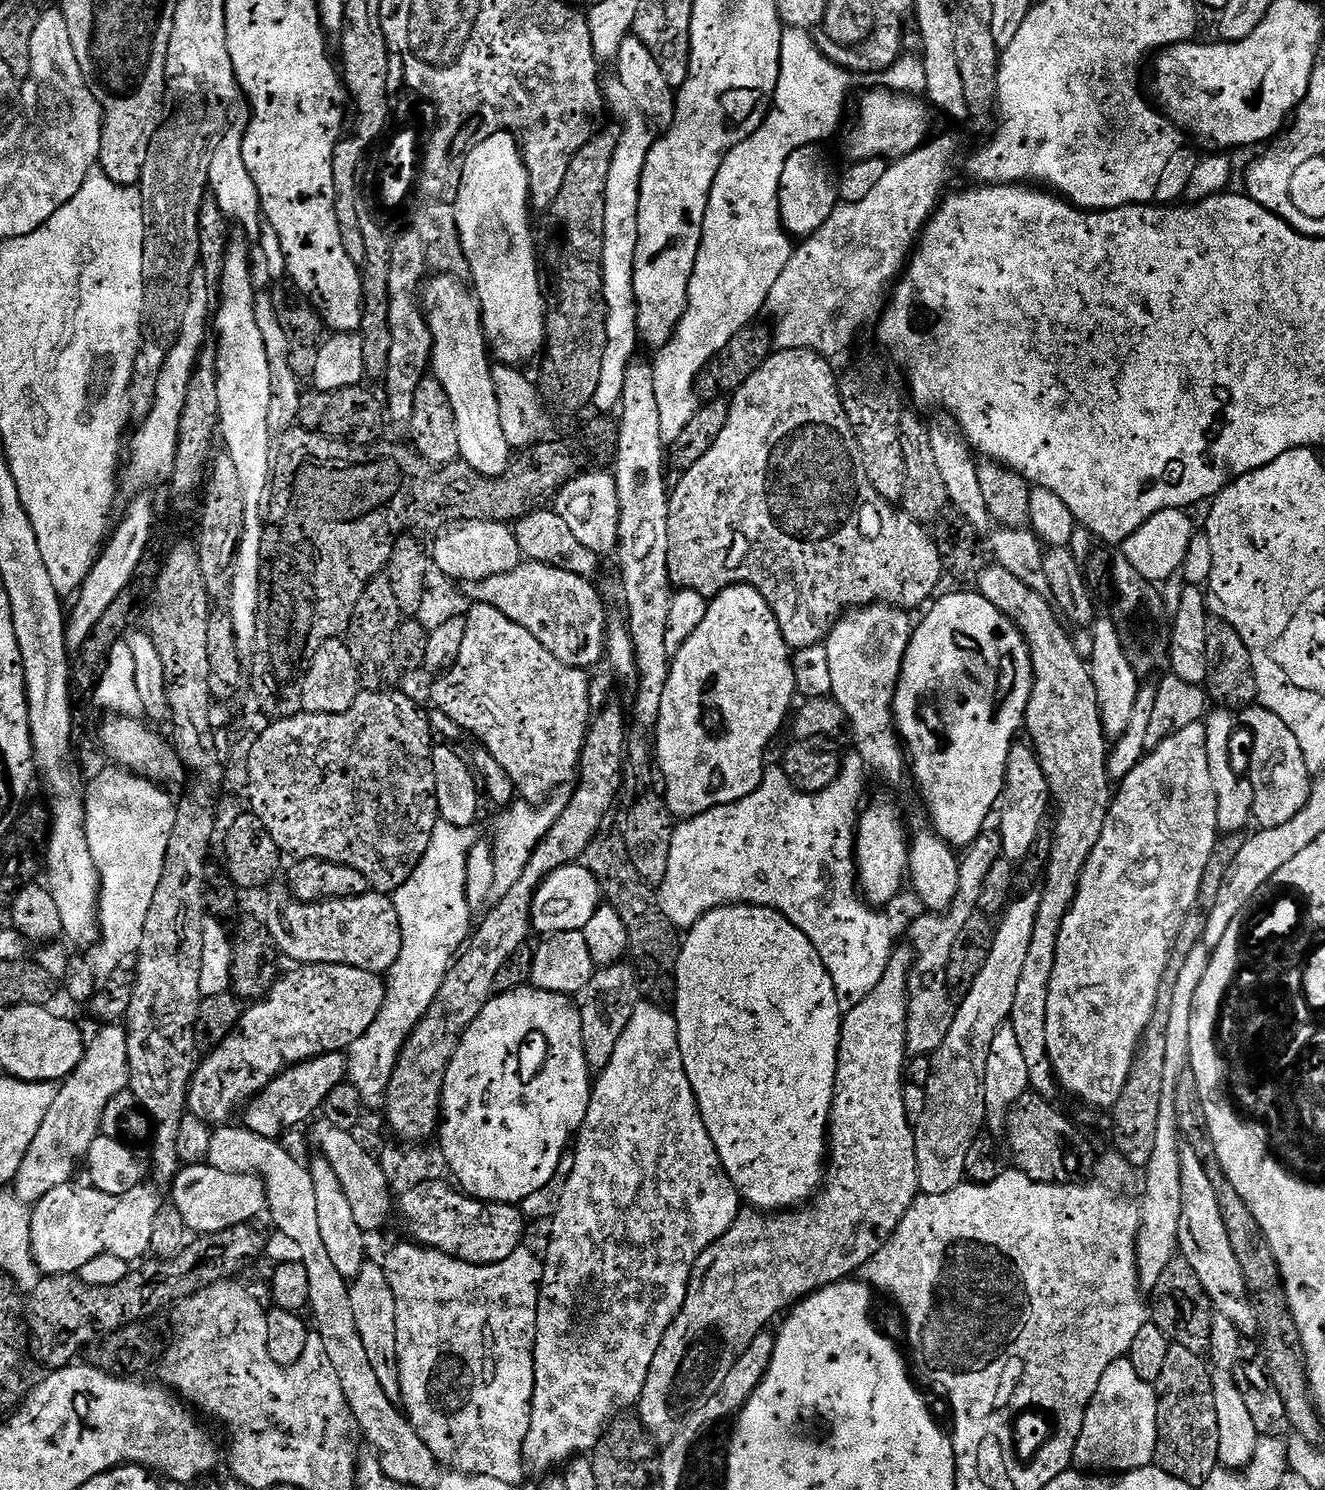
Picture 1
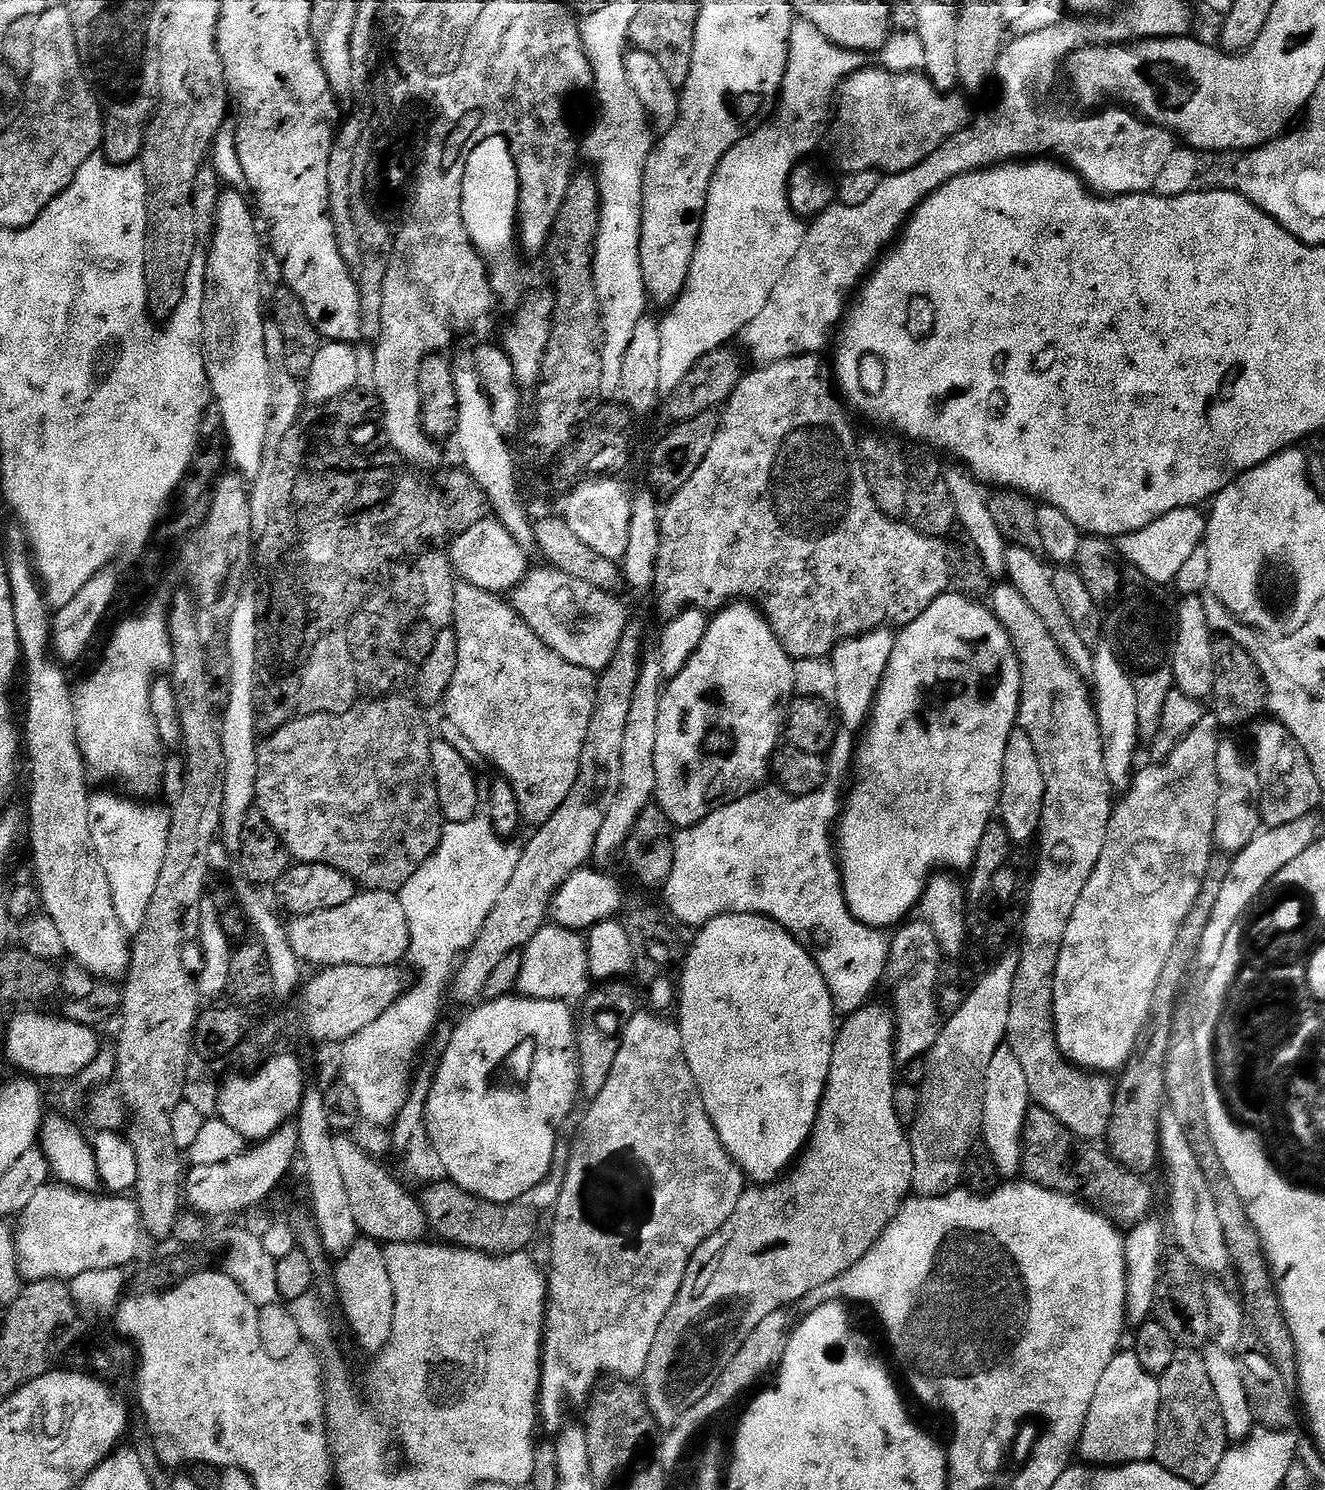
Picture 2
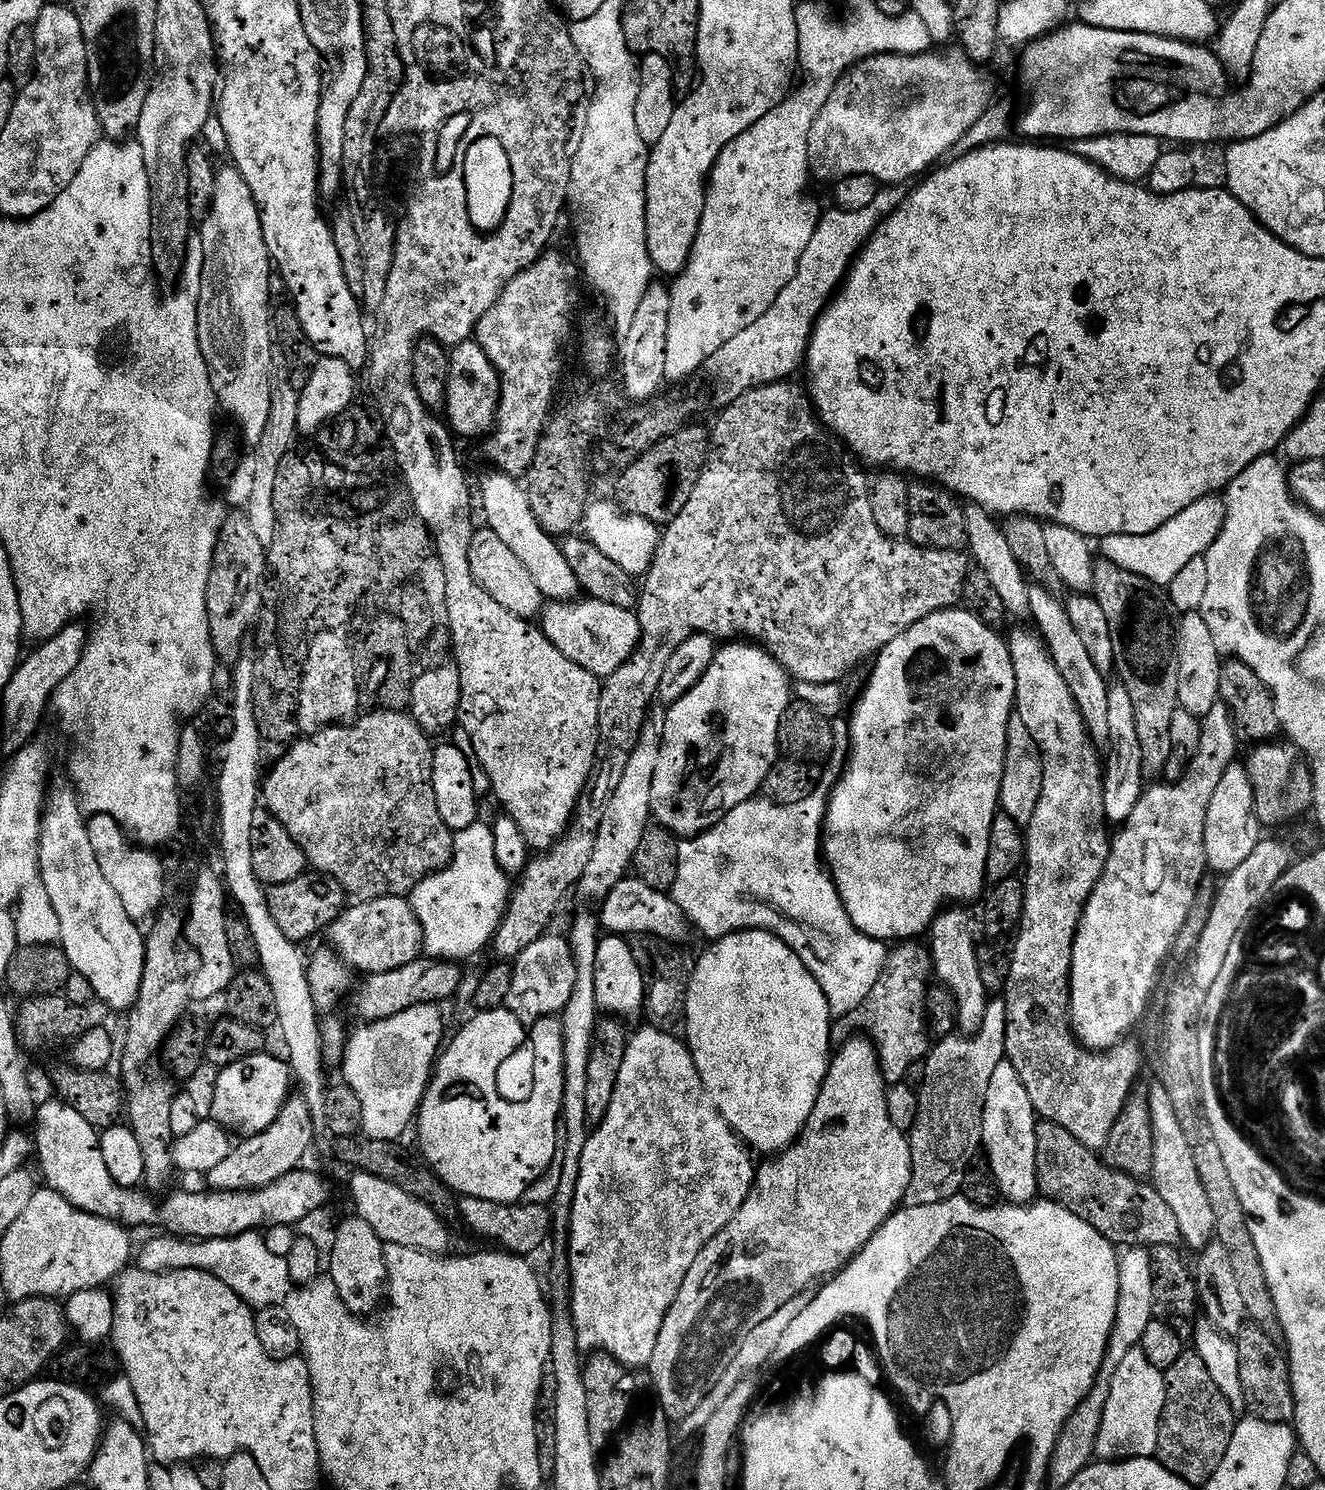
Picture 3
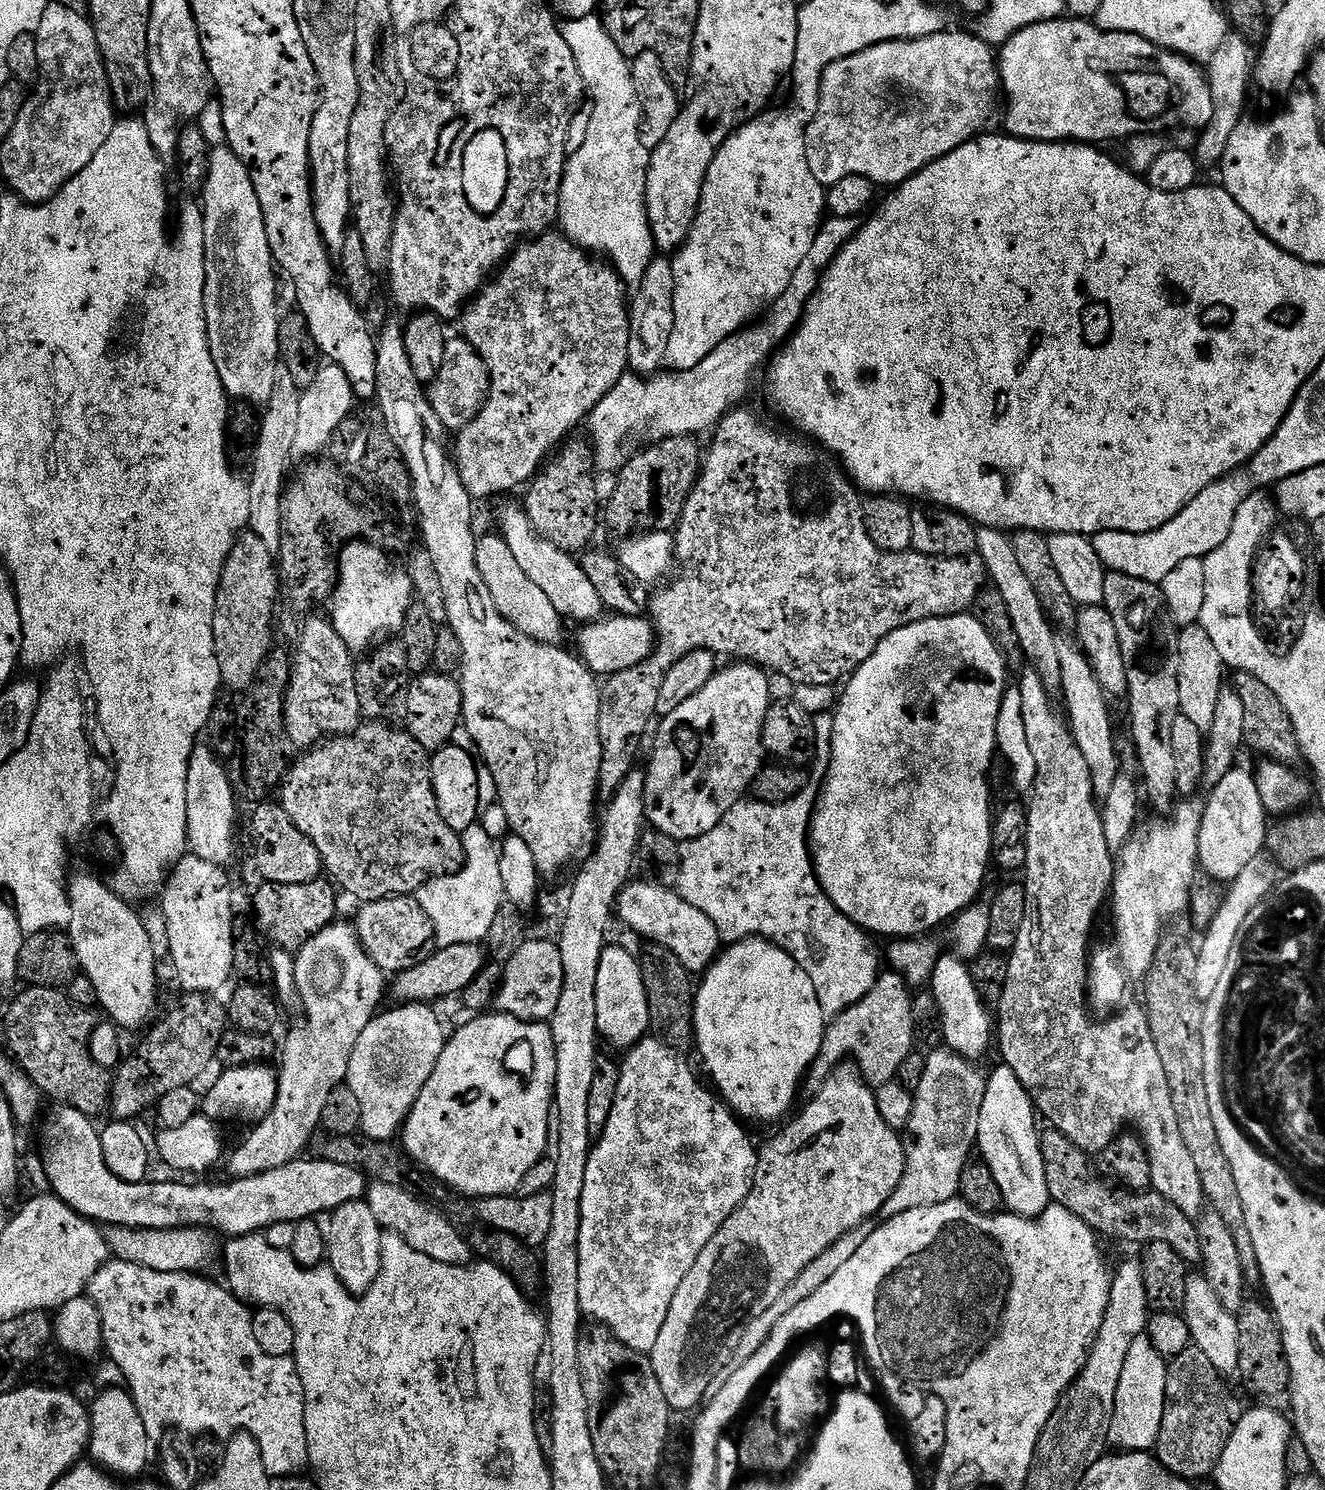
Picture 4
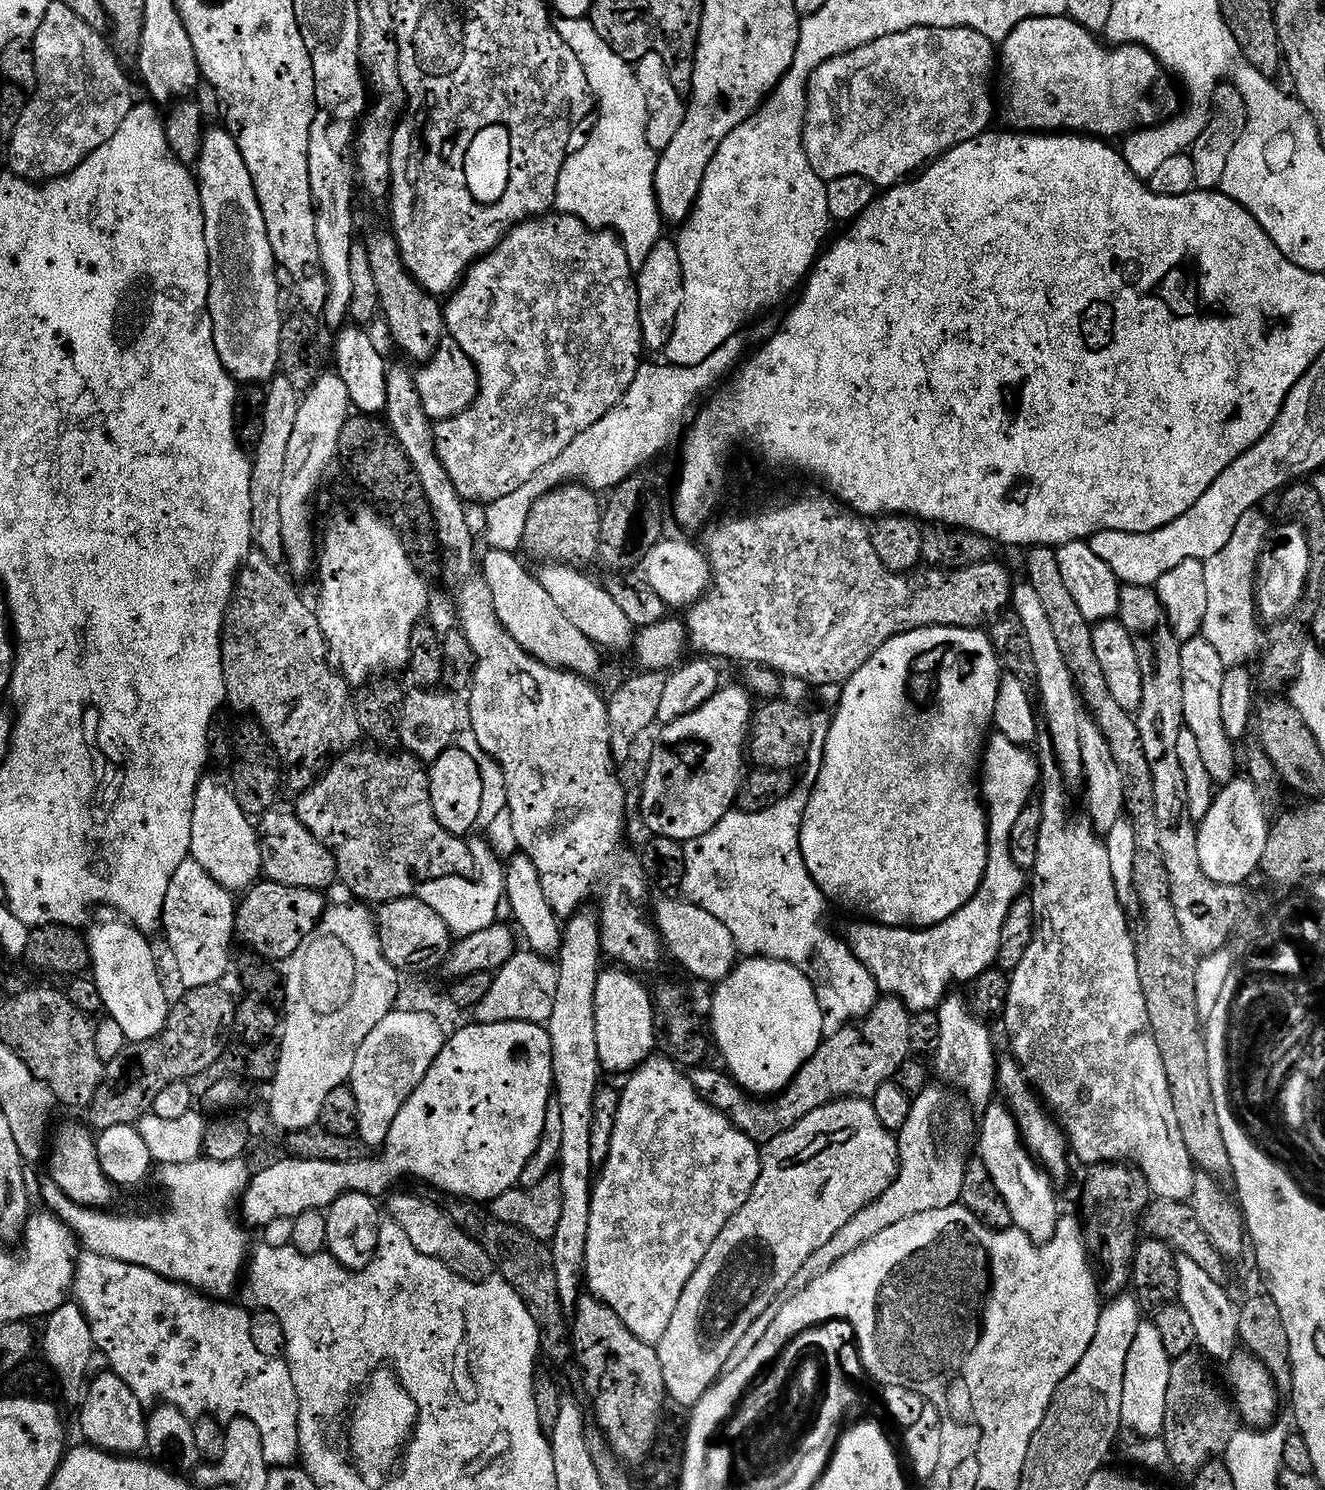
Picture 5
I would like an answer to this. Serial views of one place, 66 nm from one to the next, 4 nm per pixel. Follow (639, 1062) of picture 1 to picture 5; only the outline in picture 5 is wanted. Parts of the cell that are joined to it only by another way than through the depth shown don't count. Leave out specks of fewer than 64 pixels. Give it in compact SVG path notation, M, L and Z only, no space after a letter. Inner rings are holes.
M653 1054L627 1077L628 1085L620 1092L610 1154L592 1185L590 1234L586 1234L587 1291L614 1310L631 1334L653 1346L666 1334L686 1282L726 1222L746 1206L760 1173L761 1149L756 1141L707 1104L696 1093L691 1075L683 1070L675 1059Z

